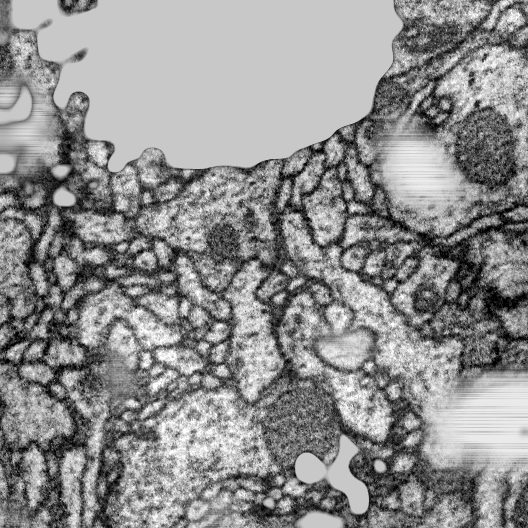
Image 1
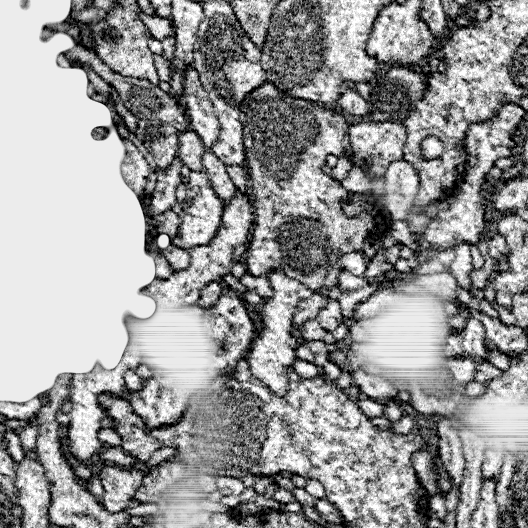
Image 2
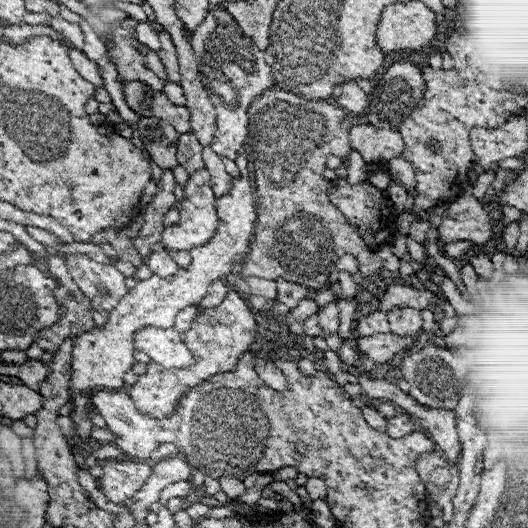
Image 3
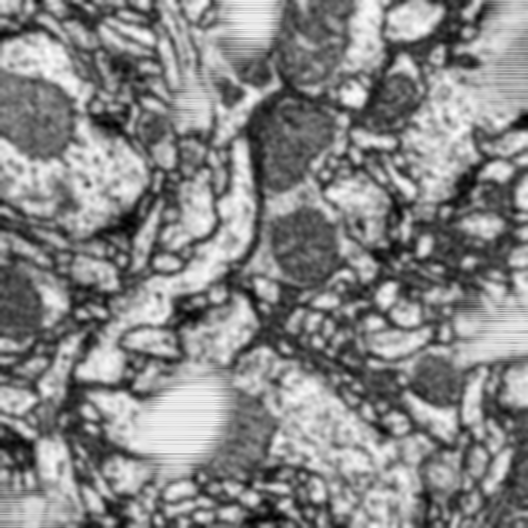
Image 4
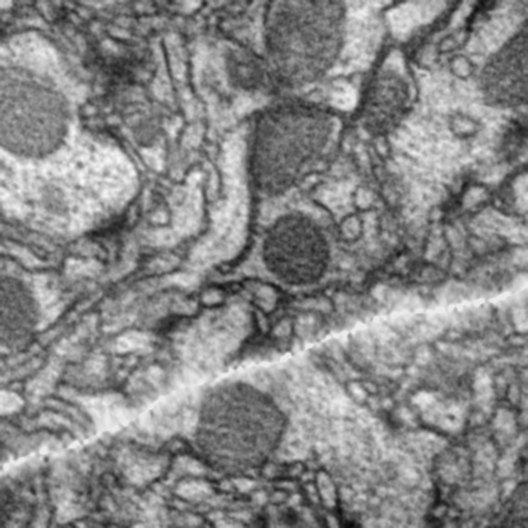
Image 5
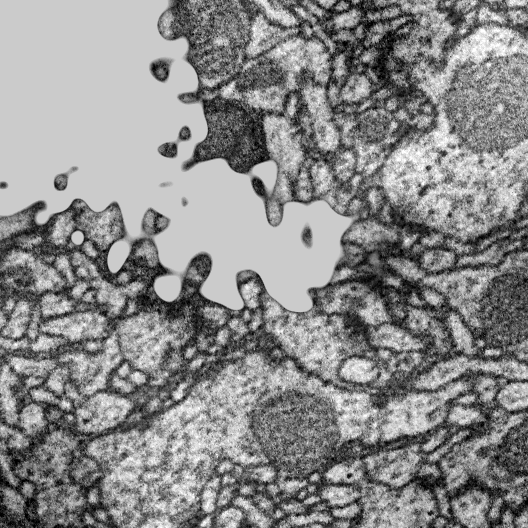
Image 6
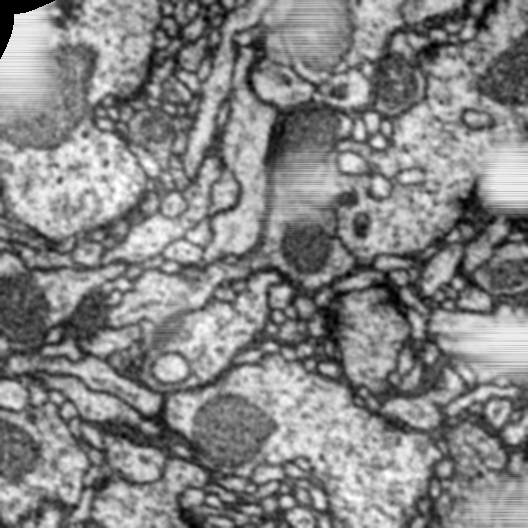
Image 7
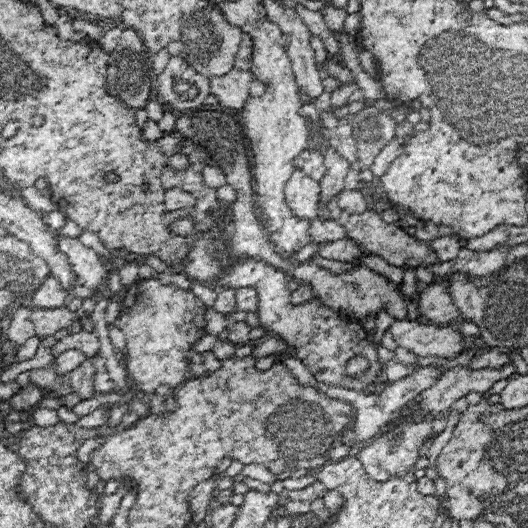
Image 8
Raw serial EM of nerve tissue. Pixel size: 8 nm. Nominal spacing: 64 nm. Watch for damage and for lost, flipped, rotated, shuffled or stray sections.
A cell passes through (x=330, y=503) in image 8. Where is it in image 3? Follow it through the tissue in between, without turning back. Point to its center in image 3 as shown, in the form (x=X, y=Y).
(x=182, y=488)

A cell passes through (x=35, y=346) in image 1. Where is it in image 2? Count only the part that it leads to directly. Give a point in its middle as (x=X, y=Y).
(x=496, y=357)

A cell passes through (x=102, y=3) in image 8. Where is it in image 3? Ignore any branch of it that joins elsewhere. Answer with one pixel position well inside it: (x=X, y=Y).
(x=408, y=28)

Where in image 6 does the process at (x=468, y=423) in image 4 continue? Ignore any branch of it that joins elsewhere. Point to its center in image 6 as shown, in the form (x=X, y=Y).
(x=56, y=380)

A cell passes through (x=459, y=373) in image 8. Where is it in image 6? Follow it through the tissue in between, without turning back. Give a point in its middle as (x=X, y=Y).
(x=260, y=412)

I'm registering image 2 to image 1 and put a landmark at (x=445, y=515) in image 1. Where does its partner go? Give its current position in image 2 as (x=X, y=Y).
(x=82, y=515)

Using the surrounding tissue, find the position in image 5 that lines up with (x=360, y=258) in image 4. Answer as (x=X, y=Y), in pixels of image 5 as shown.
(x=351, y=261)

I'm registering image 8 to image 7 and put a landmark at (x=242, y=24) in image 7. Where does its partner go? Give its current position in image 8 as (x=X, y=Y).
(x=285, y=24)

